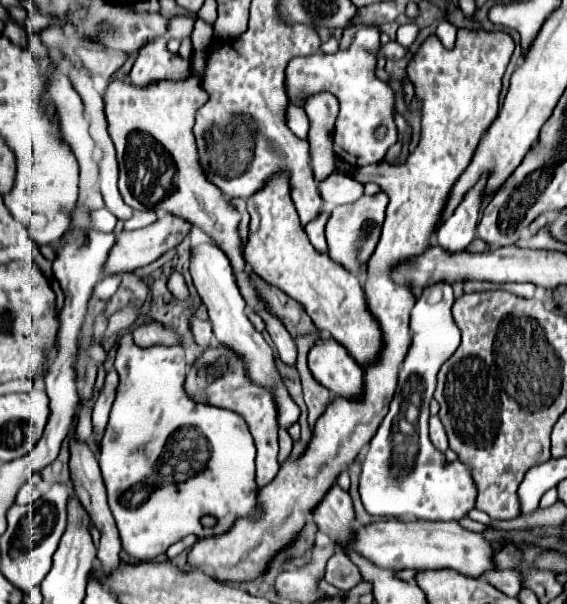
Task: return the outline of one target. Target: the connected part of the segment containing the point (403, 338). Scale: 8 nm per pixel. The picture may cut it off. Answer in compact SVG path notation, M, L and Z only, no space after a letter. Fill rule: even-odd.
M459 30L457 32L457 44L455 44L453 50L445 50L439 44L439 38L433 34L419 46L419 50L409 60L407 74L409 74L409 80L415 86L415 98L421 102L421 138L419 138L419 144L409 154L409 158L403 166L389 166L389 164L381 162L381 164L357 168L355 174L353 174L359 182L367 182L367 180L375 182L377 186L381 186L383 192L389 194L389 208L387 208L387 216L385 216L385 222L383 222L381 240L379 240L373 256L369 258L367 282L363 286L369 310L379 320L381 330L383 330L383 338L385 338L379 362L365 368L367 398L363 398L363 402L347 402L345 398L333 398L333 402L327 406L323 416L317 420L315 430L313 430L313 438L311 438L305 454L295 462L285 460L281 464L281 470L279 470L277 478L271 484L267 484L265 488L259 490L259 494L257 494L257 500L259 500L257 508L261 510L259 518L251 518L251 516L237 518L237 522L233 522L233 526L225 534L215 534L215 536L209 536L209 538L201 538L189 550L189 562L193 566L207 564L215 570L215 576L221 578L221 580L249 580L249 578L261 576L263 570L267 568L269 560L277 552L281 552L287 544L291 544L293 538L303 530L307 518L311 516L313 506L317 506L317 502L321 502L323 494L327 494L331 484L335 484L335 478L341 472L341 468L347 468L353 462L353 458L361 452L361 448L373 438L375 430L379 428L379 422L387 414L391 394L395 394L395 378L399 374L403 354L407 354L407 346L411 344L409 314L411 314L411 308L415 304L415 296L413 296L411 288L395 284L389 274L391 274L395 262L405 260L405 258L413 258L413 256L421 254L423 250L427 250L431 246L431 236L435 234L435 226L439 222L441 210L447 202L451 186L457 182L461 172L469 166L481 136L485 134L491 120L495 120L495 116L497 116L501 78L507 70L507 64L509 64L511 56L513 56L513 50L515 50L515 42L507 32Z

